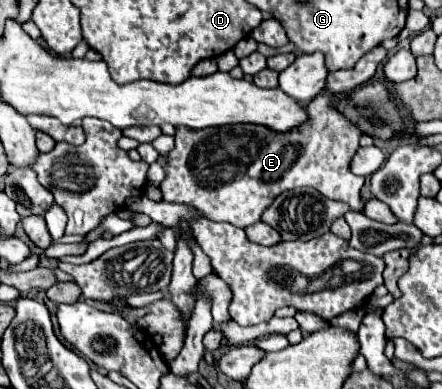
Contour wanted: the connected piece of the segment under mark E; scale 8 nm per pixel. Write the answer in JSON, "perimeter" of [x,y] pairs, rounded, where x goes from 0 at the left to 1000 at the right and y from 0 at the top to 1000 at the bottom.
{"perimeter":[[[851,118],[833,139],[824,139],[805,170],[787,180],[760,180],[742,190],[742,211],[729,242],[719,242],[697,267],[701,314],[683,324],[683,334],[661,334],[656,344],[620,344],[615,334],[602,334],[593,324],[575,319],[534,319],[534,324],[498,324],[498,329],[466,329],[466,334],[430,334],[421,324],[407,324],[394,344],[398,375],[385,391],[385,416],[376,422],[376,463],[362,473],[371,494],[371,514],[380,519],[412,519],[434,524],[443,540],[457,540],[466,560],[484,571],[520,571],[529,581],[557,586],[588,566],[593,545],[620,519],[620,509],[647,488],[665,488],[679,478],[706,478],[729,504],[747,514],[774,514],[792,530],[801,545],[824,540],[824,519],[814,514],[814,483],[824,473],[819,452],[792,447],[792,411],[814,380],[814,339],[805,324],[783,319],[774,293],[760,293],[756,278],[747,278],[751,252],[792,237],[801,221],[824,216],[837,206],[855,175],[855,165],[878,144],[878,134],[864,118]]]}

